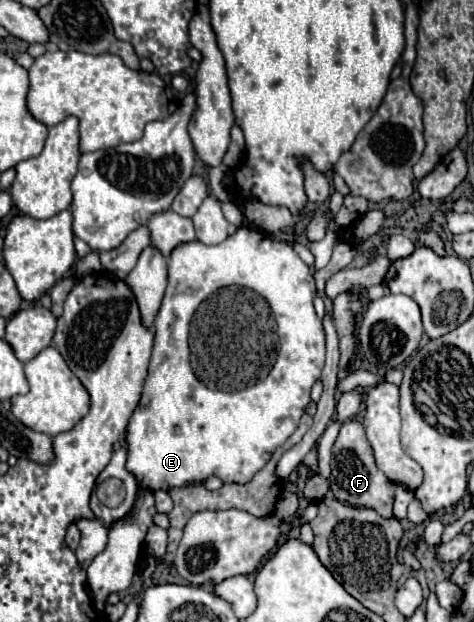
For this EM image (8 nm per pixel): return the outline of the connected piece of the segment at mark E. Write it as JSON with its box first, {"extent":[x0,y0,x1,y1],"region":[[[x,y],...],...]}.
{"extent":[126,227,324,491],"region":[[[240,227],[232,237],[224,239],[220,245],[200,245],[192,241],[188,245],[178,245],[170,259],[168,259],[168,287],[160,307],[160,313],[154,321],[154,351],[152,361],[144,385],[144,393],[140,399],[138,409],[130,417],[126,429],[126,443],[128,443],[128,463],[126,469],[138,479],[140,487],[158,491],[158,489],[172,489],[192,481],[204,481],[208,475],[218,475],[224,483],[244,483],[256,471],[260,471],[270,455],[294,433],[304,413],[304,407],[310,403],[312,385],[320,379],[324,367],[324,327],[314,311],[314,271],[298,257],[298,253],[284,241],[274,241],[270,235],[252,229]]]}

